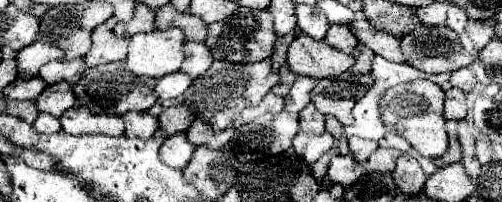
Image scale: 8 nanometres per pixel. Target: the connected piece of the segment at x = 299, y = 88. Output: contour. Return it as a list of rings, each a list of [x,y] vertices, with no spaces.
[[[300,76],[286,96],[286,110],[300,112],[304,106],[308,106],[310,104],[310,92],[314,86],[316,86],[314,78],[302,78]]]

